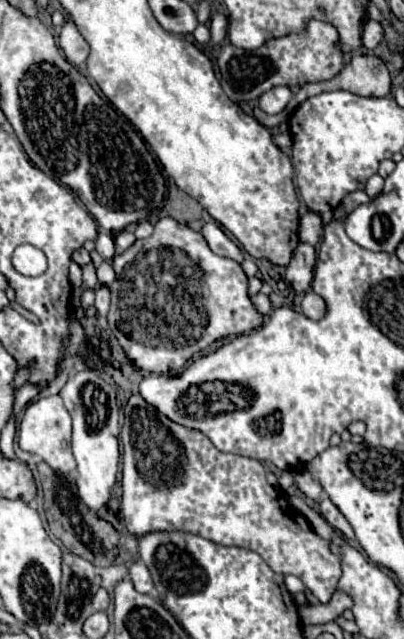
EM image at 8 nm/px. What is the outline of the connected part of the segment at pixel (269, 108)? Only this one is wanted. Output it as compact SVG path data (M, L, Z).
M273 87L273 89L265 91L265 95L259 97L259 107L267 115L275 115L275 113L281 113L287 107L291 97L293 97L293 93L291 93L289 87Z

